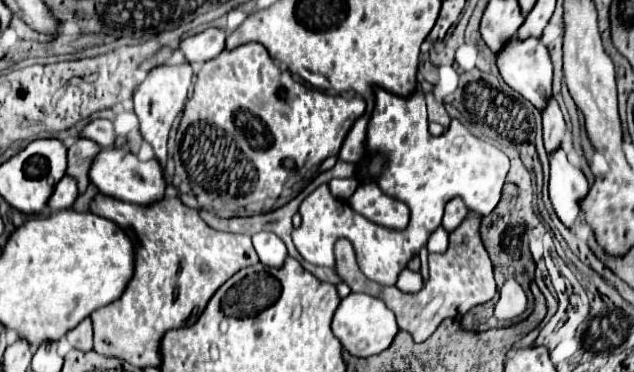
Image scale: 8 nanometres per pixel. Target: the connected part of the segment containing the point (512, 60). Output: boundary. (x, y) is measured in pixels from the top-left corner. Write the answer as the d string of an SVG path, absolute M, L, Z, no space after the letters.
M517 36L509 38L503 48L497 52L497 68L505 84L509 84L515 92L519 92L523 98L527 98L533 106L543 110L543 102L551 98L551 76L553 76L553 66L549 52L545 44L539 38L525 38L519 40Z

